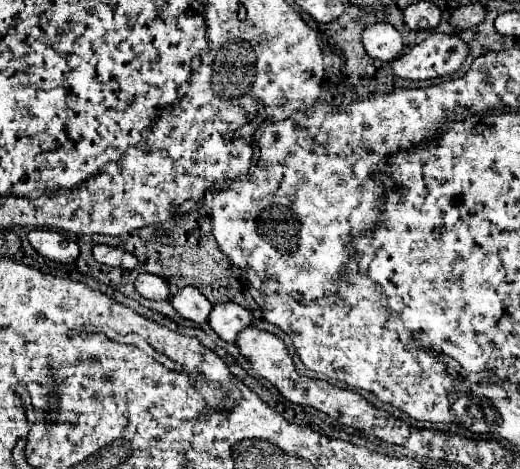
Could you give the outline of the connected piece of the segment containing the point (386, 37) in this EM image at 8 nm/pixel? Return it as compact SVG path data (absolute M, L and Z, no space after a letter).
M372 24L362 32L362 44L372 58L390 62L402 54L402 36L392 24Z

